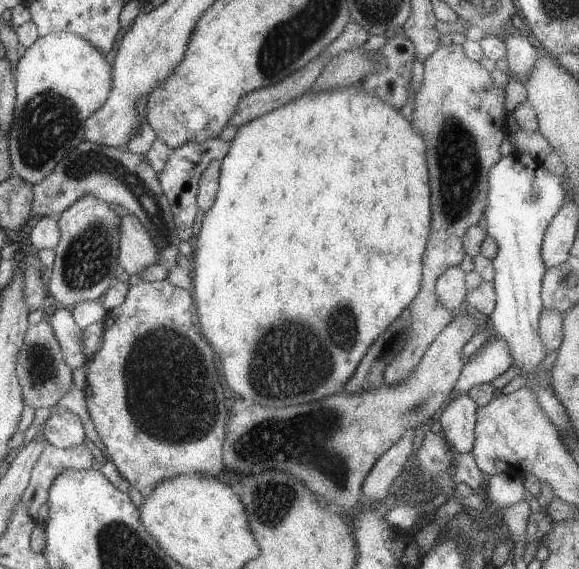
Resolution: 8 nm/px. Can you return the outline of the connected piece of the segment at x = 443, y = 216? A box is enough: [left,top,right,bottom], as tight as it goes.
[381,45,507,385]

